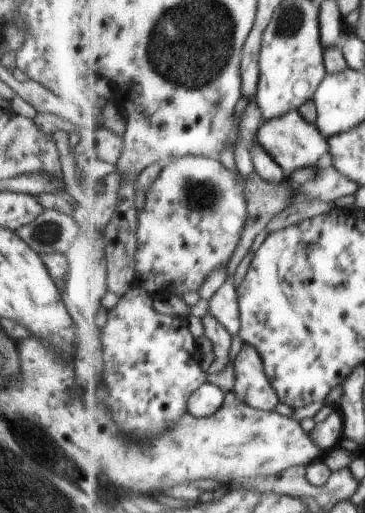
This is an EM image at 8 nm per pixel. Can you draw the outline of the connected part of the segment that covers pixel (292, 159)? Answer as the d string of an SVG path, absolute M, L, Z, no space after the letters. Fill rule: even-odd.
M291 110L281 118L266 122L259 131L258 142L285 168L288 175L297 168L317 168L330 152L329 139L319 130L317 123L307 122L299 110Z

